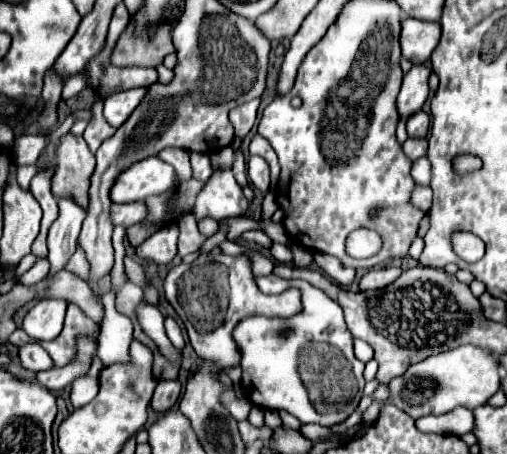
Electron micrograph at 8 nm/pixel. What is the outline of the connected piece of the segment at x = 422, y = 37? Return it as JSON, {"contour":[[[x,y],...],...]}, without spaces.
{"contour":[[[407,17],[401,21],[401,37],[399,37],[401,55],[415,65],[425,63],[431,51],[437,47],[439,37],[441,37],[439,23]]]}

